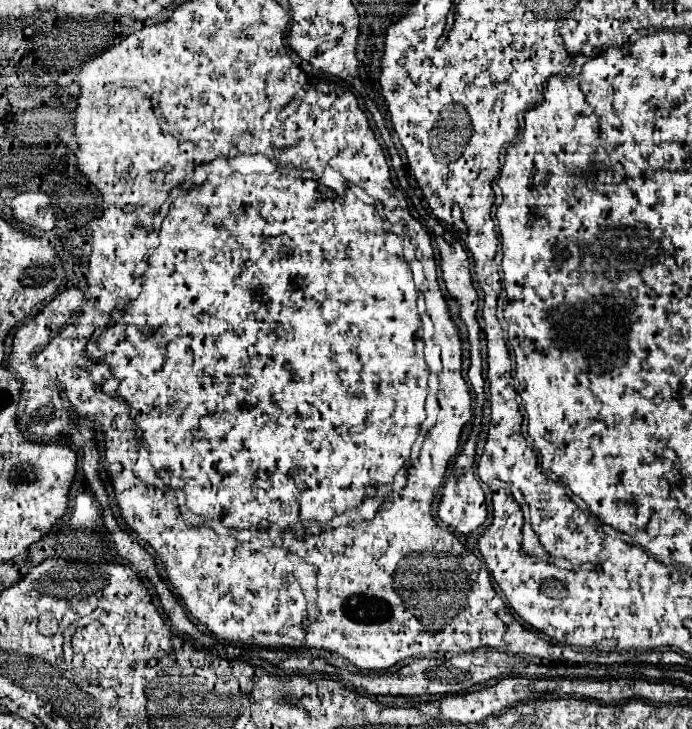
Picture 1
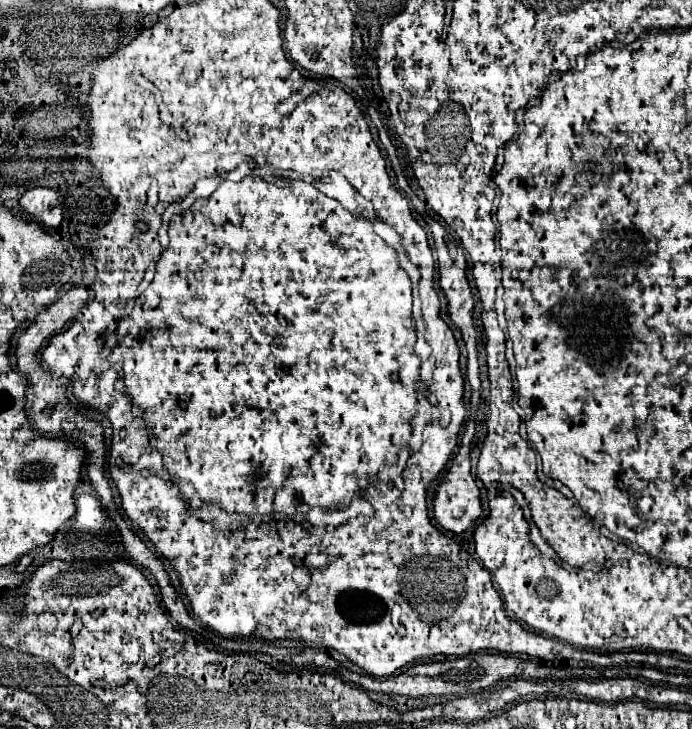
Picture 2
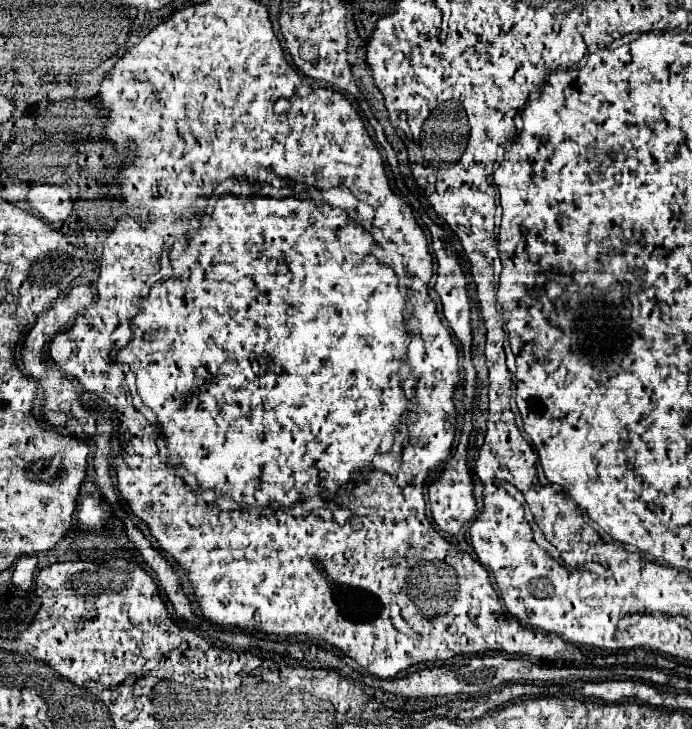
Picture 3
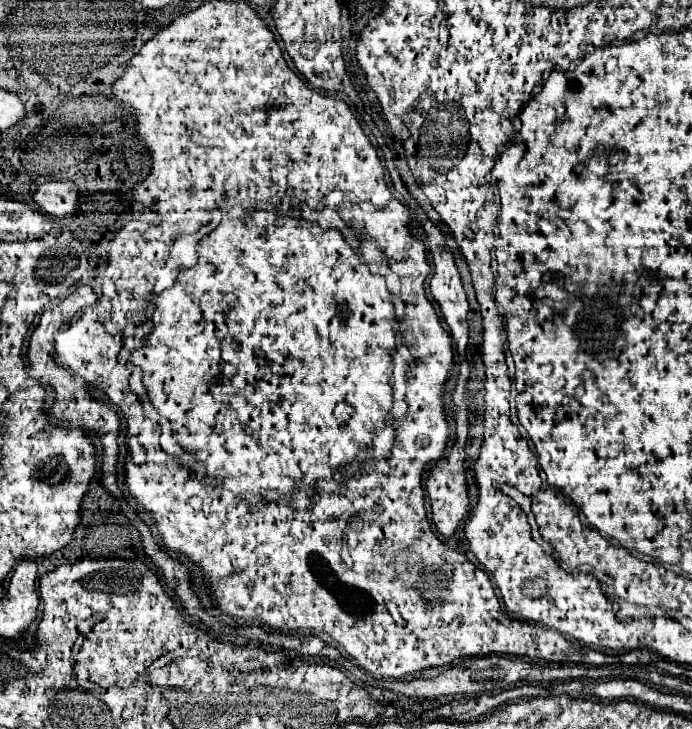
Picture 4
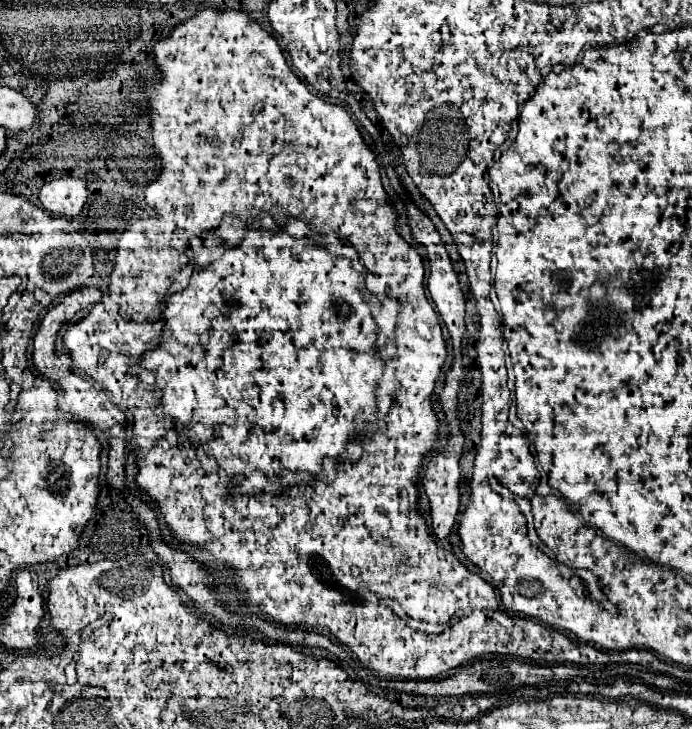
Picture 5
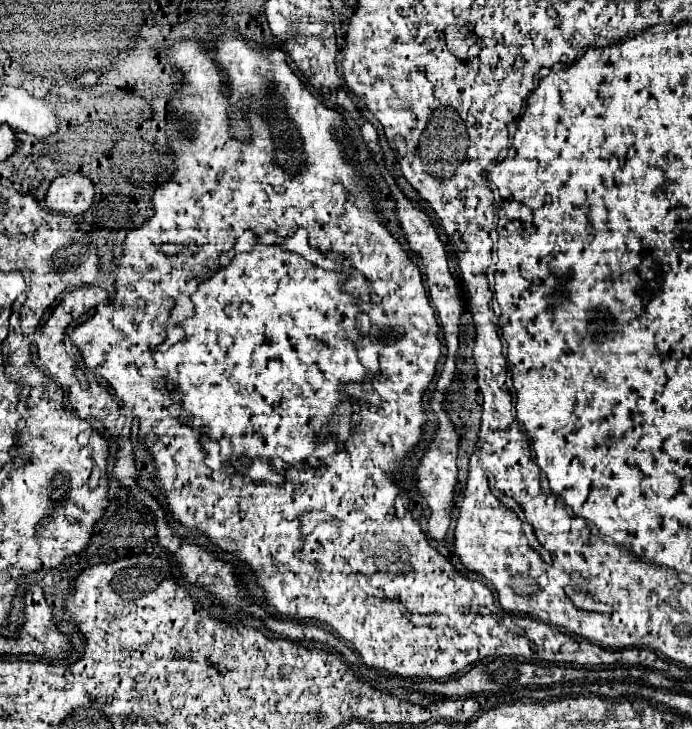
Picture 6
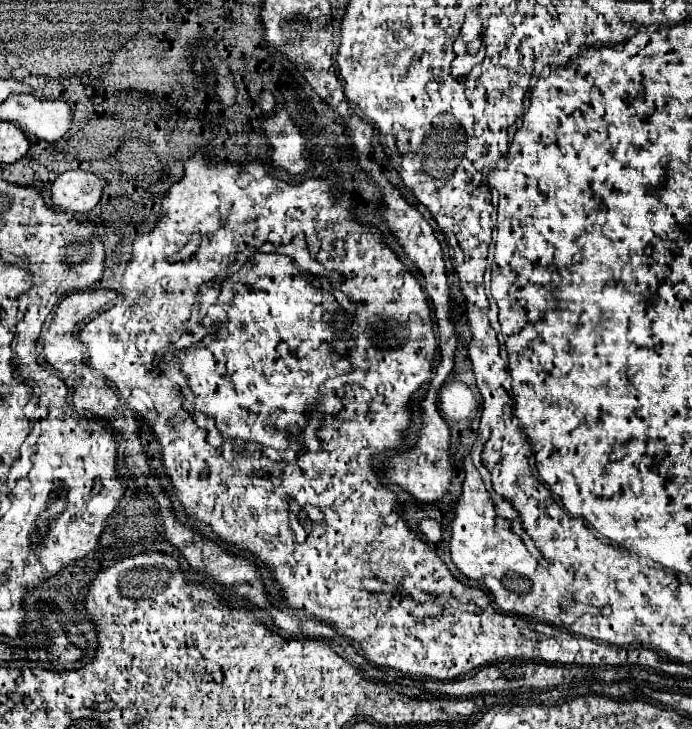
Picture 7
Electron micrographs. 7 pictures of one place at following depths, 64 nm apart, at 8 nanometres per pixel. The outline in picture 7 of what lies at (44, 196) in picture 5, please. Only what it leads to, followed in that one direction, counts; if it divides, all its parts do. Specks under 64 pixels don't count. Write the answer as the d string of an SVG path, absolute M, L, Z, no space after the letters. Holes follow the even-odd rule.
M68 170L52 184L52 202L66 212L90 212L102 196L104 178L88 170Z

